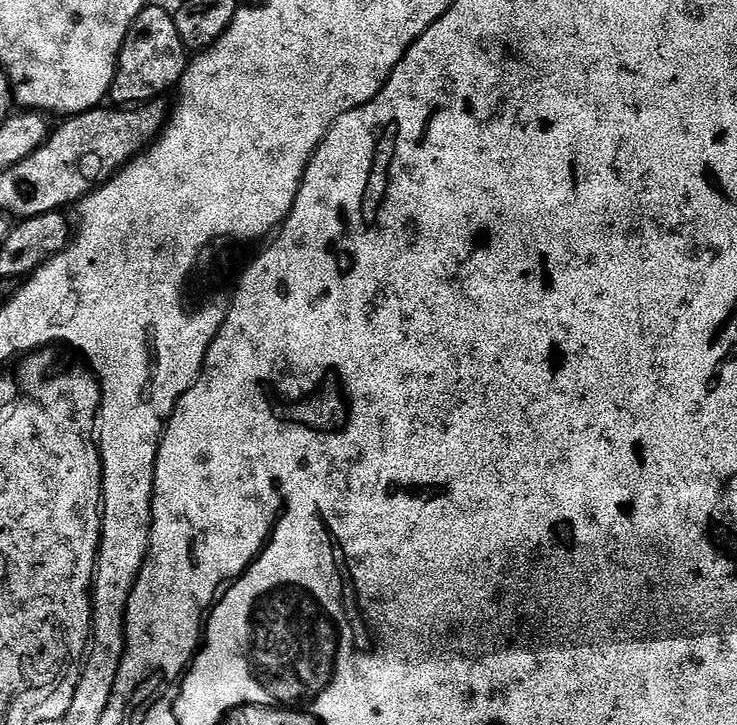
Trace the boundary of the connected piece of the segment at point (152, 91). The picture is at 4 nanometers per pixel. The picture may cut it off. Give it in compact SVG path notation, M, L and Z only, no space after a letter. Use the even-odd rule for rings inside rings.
M149 6L142 9L124 39L120 60L116 63L116 80L112 84L110 100L116 106L147 104L163 97L179 85L190 63L184 40L178 34L176 17L164 8Z

